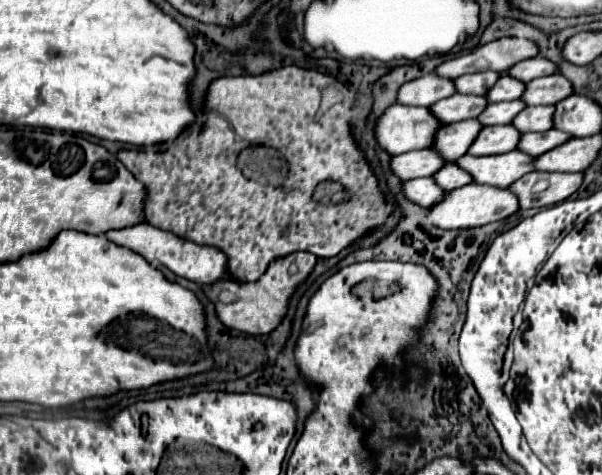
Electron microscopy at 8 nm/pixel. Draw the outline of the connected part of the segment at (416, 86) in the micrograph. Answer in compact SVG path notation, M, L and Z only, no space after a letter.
M435 72L421 76L417 80L411 80L401 86L399 90L399 104L409 106L433 106L435 102L449 98L455 94L453 78L435 76Z

